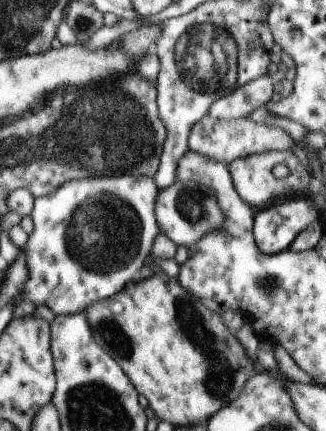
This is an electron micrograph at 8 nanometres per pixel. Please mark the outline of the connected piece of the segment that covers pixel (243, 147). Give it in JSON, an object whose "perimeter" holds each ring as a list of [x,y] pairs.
{"perimeter":[[[206,115],[193,129],[189,138],[189,147],[198,154],[214,158],[218,162],[230,165],[238,158],[249,157],[250,154],[262,154],[270,151],[290,149],[293,140],[282,129],[263,124],[254,124],[248,117],[230,121],[214,120]]]}

